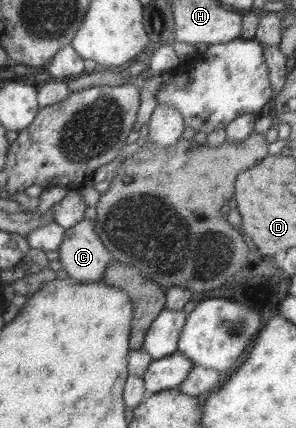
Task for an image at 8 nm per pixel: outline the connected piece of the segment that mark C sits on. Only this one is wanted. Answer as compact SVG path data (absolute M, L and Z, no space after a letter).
M83 219L65 230L58 252L64 270L73 279L79 280L79 283L99 283L99 281L104 281L104 275L109 265L115 263L114 257L101 241L95 229L94 220L90 219Z

